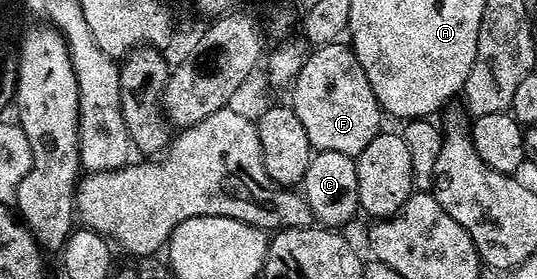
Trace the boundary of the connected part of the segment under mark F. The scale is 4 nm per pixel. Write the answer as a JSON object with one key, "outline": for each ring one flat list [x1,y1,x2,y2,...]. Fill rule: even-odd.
{"outline":[[330,43,316,46,306,56,297,80,291,86,291,108,307,131,307,139,317,151,339,151,356,158,382,132,383,110,367,83,363,67,348,44]]}

